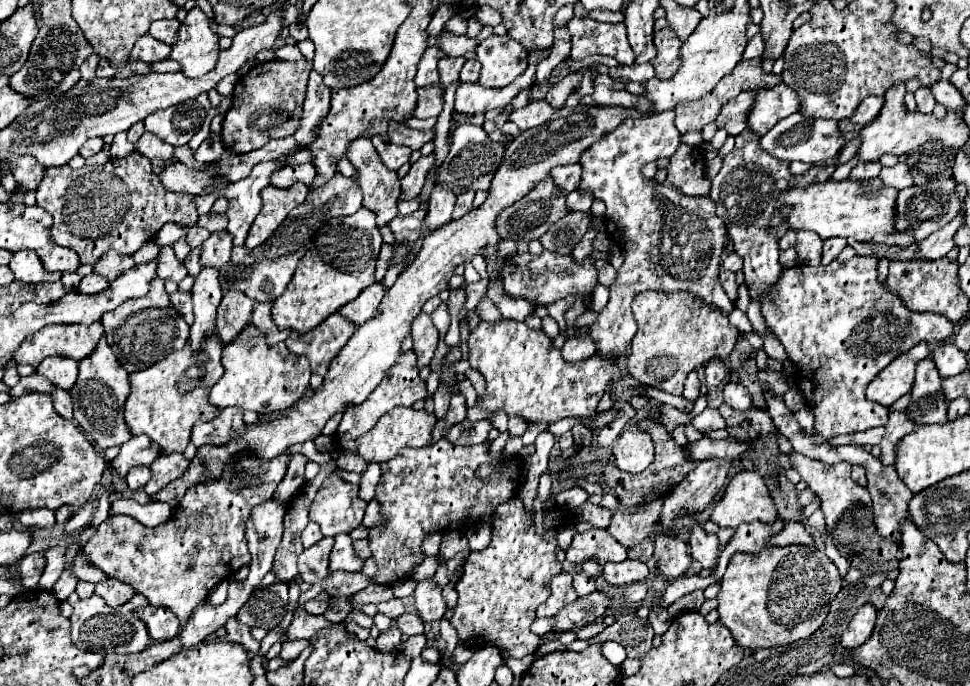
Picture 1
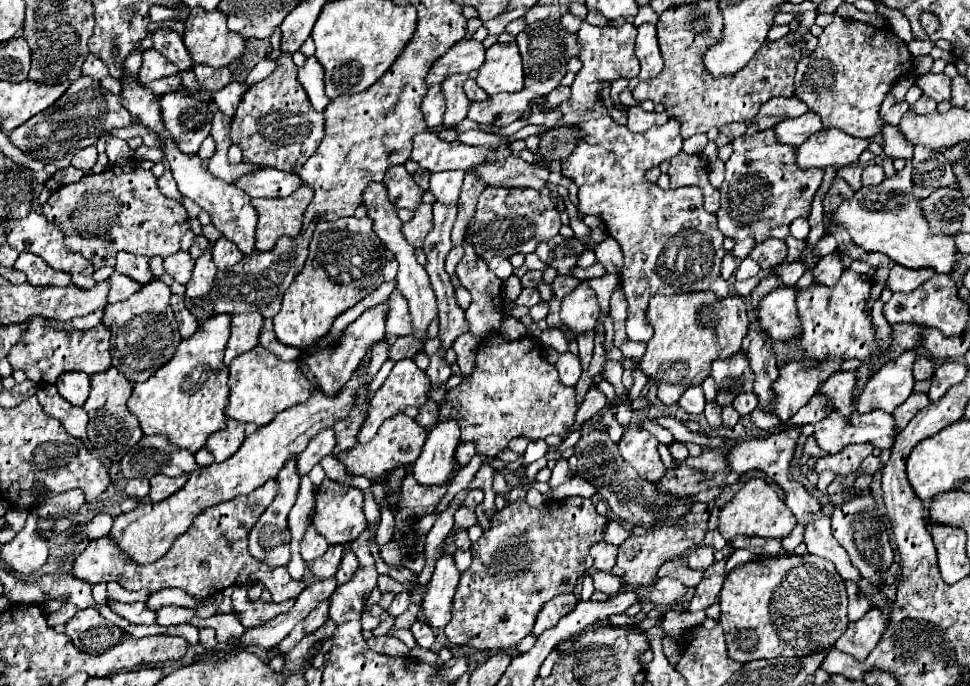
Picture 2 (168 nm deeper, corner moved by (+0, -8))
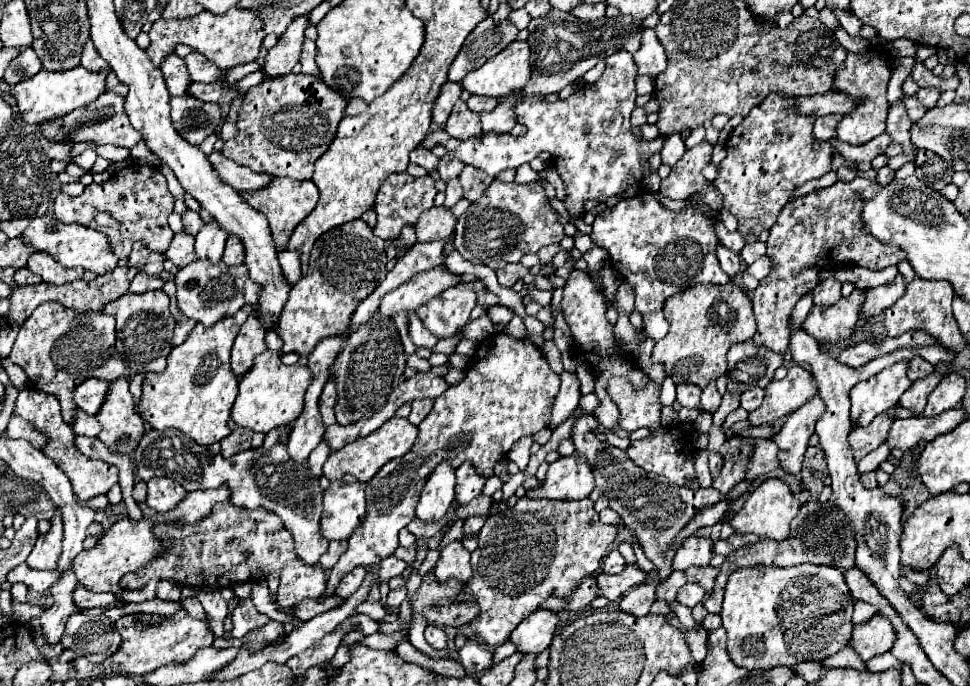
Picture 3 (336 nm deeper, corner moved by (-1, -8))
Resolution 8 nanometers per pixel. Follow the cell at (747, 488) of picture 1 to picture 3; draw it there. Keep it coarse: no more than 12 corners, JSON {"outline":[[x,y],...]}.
{"outline":[[769,478],[729,520],[735,532],[785,540],[799,502]]}

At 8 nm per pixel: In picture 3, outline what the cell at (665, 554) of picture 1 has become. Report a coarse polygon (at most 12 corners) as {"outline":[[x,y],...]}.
{"outline":[[693,566],[685,570],[689,582],[711,594],[719,568]]}

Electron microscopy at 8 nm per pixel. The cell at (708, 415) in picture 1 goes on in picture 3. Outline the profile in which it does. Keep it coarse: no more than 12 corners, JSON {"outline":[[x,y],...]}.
{"outline":[[715,382],[707,384],[701,394],[701,406],[713,412],[721,404]]}

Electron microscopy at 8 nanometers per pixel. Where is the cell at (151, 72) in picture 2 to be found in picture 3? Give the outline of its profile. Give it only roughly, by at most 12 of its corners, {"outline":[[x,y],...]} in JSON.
{"outline":[[165,58],[161,72],[171,96],[187,94],[193,80],[183,58]]}

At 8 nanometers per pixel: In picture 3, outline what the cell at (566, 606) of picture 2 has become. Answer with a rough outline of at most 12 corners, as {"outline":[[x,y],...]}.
{"outline":[[535,610],[513,632],[521,654],[541,654],[557,632],[559,616]]}

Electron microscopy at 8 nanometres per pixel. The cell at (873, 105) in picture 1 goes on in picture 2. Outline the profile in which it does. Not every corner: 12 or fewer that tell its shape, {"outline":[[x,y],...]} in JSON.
{"outline":[[888,94],[882,102],[880,116],[884,126],[898,126],[910,106]]}

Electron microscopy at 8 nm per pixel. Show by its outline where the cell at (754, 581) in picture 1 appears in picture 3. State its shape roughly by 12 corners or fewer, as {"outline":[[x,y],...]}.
{"outline":[[831,566],[739,568],[727,652],[767,670],[851,640],[853,598]]}

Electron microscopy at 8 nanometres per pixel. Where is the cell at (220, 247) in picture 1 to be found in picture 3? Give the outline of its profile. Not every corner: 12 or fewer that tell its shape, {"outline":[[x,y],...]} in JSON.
{"outline":[[229,236],[223,262],[227,266],[243,264],[243,244]]}

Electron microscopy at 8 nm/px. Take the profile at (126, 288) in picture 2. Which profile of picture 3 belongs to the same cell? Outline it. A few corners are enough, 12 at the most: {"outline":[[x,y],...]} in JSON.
{"outline":[[145,272],[133,278],[129,292],[141,294],[161,290],[159,276],[147,276]]}

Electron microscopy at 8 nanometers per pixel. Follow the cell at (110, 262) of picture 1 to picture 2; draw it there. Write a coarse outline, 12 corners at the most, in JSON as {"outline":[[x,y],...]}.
{"outline":[[118,252],[114,270],[138,280],[152,280],[146,256]]}

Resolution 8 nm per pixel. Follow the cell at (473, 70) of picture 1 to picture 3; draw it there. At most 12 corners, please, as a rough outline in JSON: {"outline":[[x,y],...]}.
{"outline":[[471,96],[467,106],[477,114],[495,108],[497,100]]}

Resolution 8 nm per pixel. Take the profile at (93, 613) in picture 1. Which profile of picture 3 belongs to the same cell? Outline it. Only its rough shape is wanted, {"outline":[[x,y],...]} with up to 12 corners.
{"outline":[[73,612],[61,644],[101,662],[121,646],[111,618]]}

